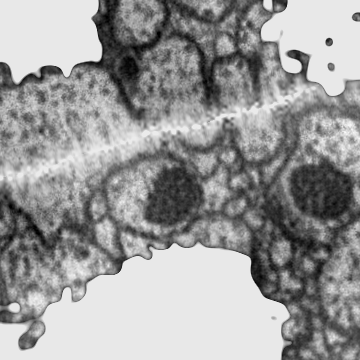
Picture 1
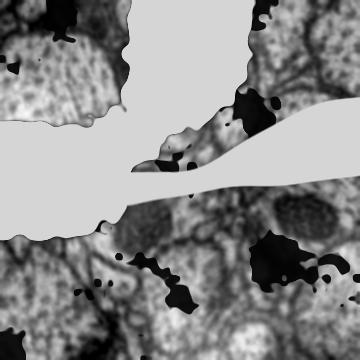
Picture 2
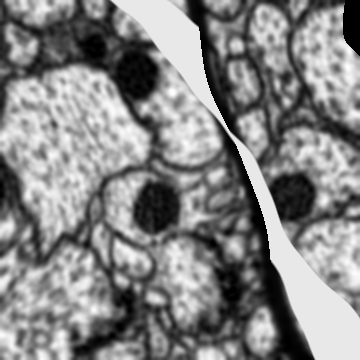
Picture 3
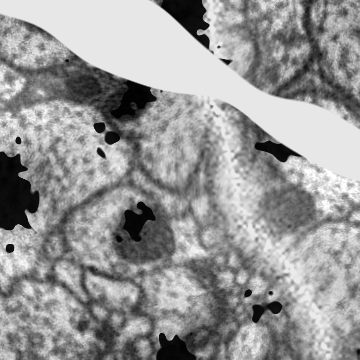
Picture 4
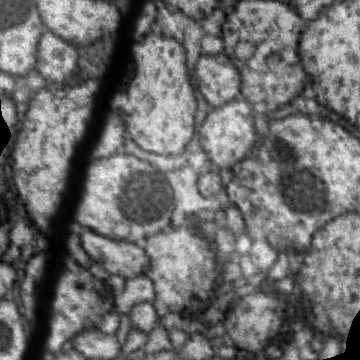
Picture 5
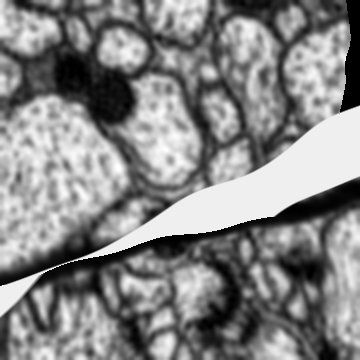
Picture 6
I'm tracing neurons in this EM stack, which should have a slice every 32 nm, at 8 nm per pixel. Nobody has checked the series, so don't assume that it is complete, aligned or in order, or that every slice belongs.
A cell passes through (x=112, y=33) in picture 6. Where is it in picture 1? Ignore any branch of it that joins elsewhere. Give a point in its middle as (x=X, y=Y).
(x=140, y=17)

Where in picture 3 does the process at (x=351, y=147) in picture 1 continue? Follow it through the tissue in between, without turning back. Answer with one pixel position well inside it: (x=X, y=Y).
(x=308, y=177)

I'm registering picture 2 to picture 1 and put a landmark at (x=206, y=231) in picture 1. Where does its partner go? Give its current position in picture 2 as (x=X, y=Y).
(x=175, y=257)

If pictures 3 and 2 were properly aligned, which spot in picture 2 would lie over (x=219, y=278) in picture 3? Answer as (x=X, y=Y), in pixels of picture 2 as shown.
(x=208, y=286)

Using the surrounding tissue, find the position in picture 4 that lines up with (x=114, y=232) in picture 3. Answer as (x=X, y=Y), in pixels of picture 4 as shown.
(x=83, y=267)

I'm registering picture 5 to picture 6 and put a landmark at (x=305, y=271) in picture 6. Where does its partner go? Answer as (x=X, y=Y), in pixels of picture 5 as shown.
(x=290, y=251)

